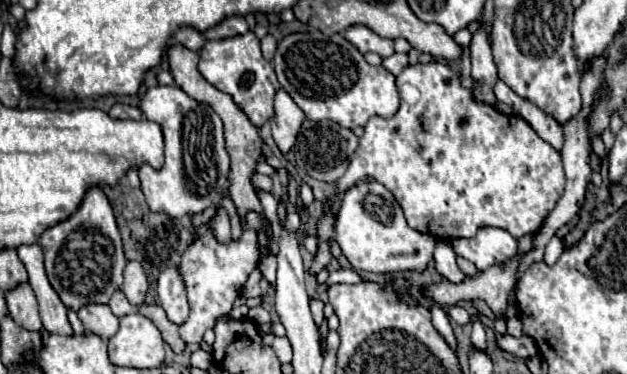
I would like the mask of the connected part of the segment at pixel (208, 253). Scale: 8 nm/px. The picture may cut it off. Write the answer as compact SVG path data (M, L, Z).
M249 211L241 219L241 229L243 235L241 239L231 243L219 243L213 235L213 231L207 231L199 235L191 245L181 255L179 263L179 273L183 275L187 299L189 299L189 317L183 325L179 325L179 335L181 339L187 339L187 343L201 343L203 333L215 325L215 319L219 315L225 315L231 311L235 297L241 295L243 283L247 281L249 273L259 265L261 259L261 247L259 247L259 231L267 229L267 247L273 241L273 231L271 231L271 221L265 217L265 213Z

